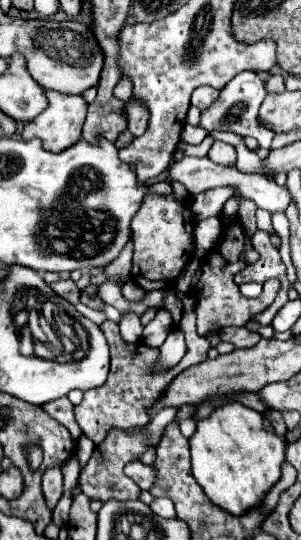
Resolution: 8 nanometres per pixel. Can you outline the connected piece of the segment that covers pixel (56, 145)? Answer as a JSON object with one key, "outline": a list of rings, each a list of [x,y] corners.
{"outline":[[[45,90],[49,106],[23,128],[23,140],[41,138],[51,152],[61,152],[81,138],[81,126],[87,114],[87,100],[79,96]]]}

